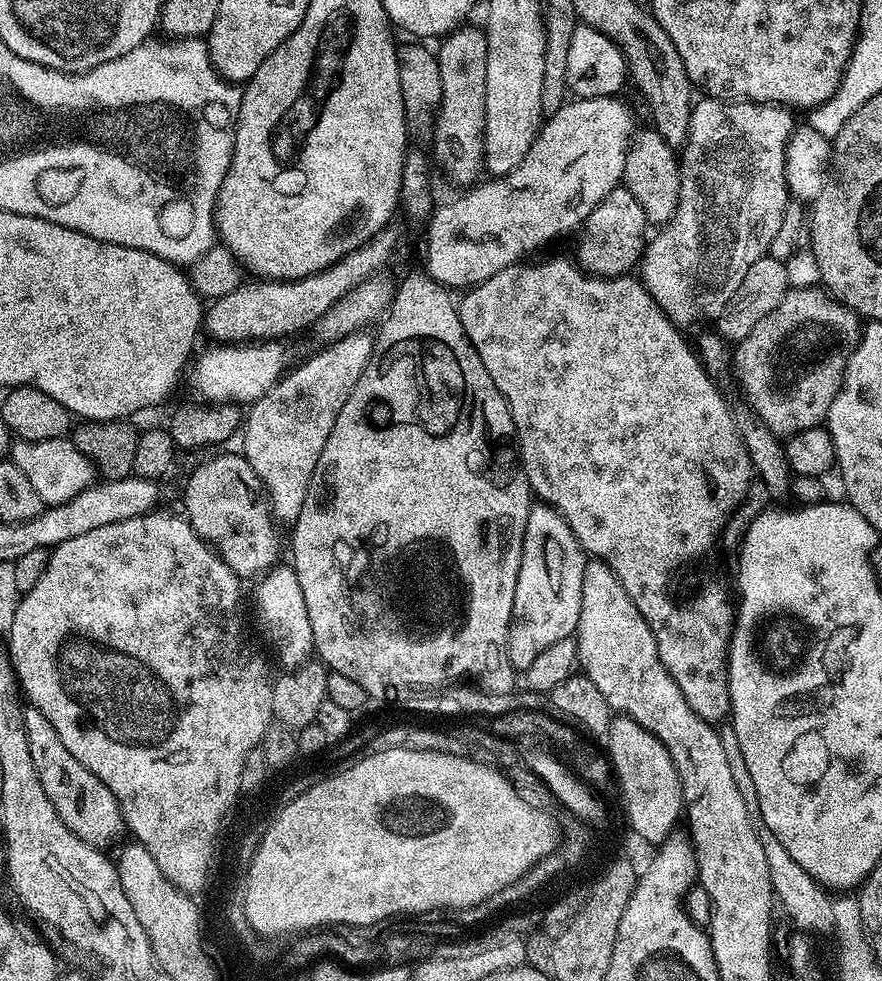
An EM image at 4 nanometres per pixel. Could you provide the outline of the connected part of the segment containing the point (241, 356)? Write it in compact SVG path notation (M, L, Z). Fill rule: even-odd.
M265 340L263 342L245 342L242 344L217 343L216 348L208 348L196 360L196 388L205 396L205 401L215 402L217 405L229 403L235 406L251 406L261 400L284 375L288 364L288 352L281 345L281 341Z

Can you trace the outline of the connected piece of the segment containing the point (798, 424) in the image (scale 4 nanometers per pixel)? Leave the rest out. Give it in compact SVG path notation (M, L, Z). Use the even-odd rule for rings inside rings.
M817 287L792 288L782 302L778 302L778 306L774 306L774 310L770 310L770 314L766 314L766 318L762 318L750 334L746 334L746 338L738 341L734 348L734 372L740 375L752 402L751 409L760 415L777 437L787 438L827 421L830 402L834 402L840 389L848 353L855 347L861 331L862 324L856 313L833 300L827 291Z

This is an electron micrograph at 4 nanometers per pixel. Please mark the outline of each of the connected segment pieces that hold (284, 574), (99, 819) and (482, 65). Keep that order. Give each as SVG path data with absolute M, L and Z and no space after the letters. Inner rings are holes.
M278 566L267 573L260 583L262 584L256 594L256 608L269 642L281 660L288 664L286 666L305 663L313 655L315 648L313 630L296 572L290 566Z
M28 706L23 709L26 742L30 742L30 755L34 758L34 770L38 770L38 782L42 782L42 790L46 790L46 798L54 802L54 810L66 822L66 826L78 838L88 844L104 846L107 840L116 834L116 828L125 827L124 817L120 815L120 807L110 794L110 790L66 746L62 746L62 738L54 734L54 726L46 722L46 718L38 709Z
M457 26L439 41L442 102L440 111L436 114L436 130L430 148L435 163L440 163L454 179L475 181L476 171L484 168L488 38L481 29L479 32L476 28L468 27Z

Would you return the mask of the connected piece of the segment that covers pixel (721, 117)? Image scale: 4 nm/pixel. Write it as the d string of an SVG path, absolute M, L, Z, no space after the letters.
M700 98L692 105L692 117L690 118L688 141L682 148L680 165L680 200L677 202L676 214L671 221L659 229L656 237L647 241L643 257L638 265L639 275L648 292L658 302L658 306L674 322L680 320L698 320L702 316L718 318L724 312L724 307L734 298L734 290L742 286L742 278L750 266L759 259L768 255L770 242L774 242L774 234L778 234L778 226L782 226L782 218L786 206L790 203L790 193L787 182L787 150L789 140L794 133L792 124L793 113L787 107L774 104L757 104L751 100L717 100L715 98Z

